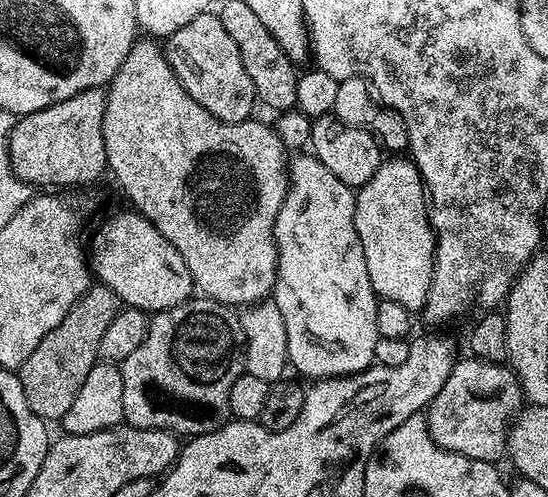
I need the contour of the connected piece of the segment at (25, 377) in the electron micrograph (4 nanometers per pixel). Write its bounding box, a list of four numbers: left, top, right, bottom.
[17,284,120,422]

